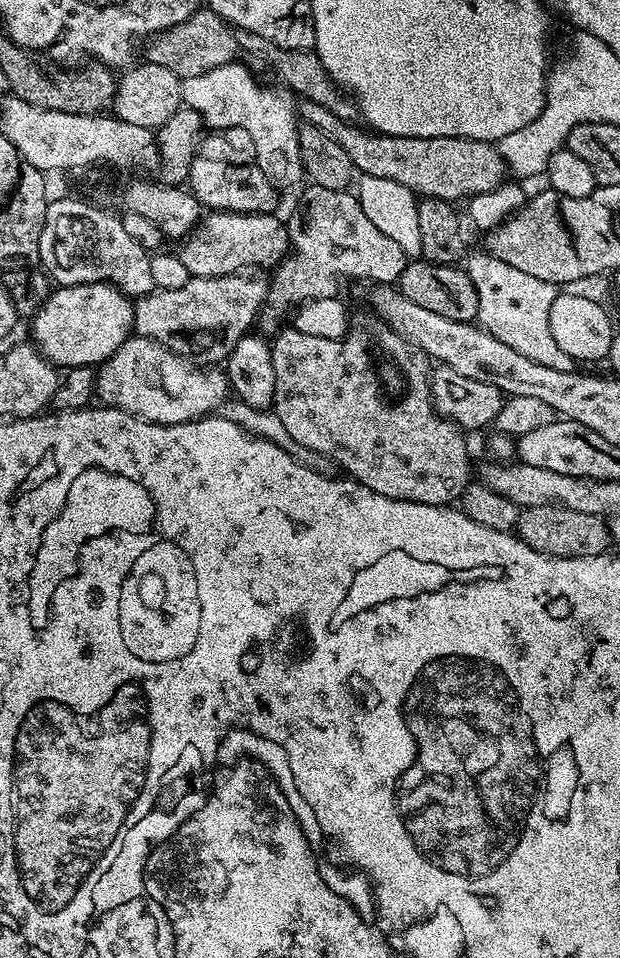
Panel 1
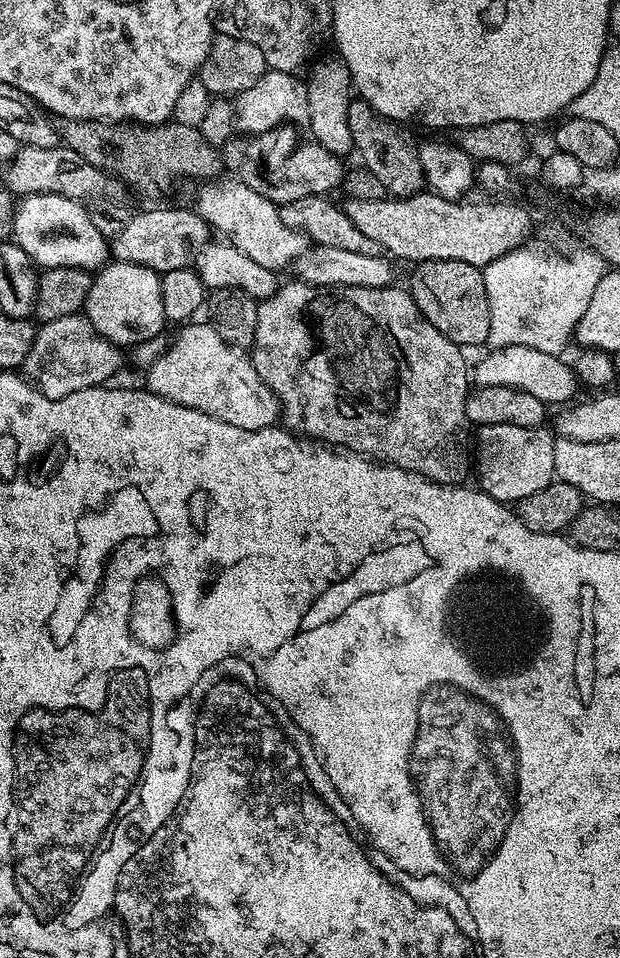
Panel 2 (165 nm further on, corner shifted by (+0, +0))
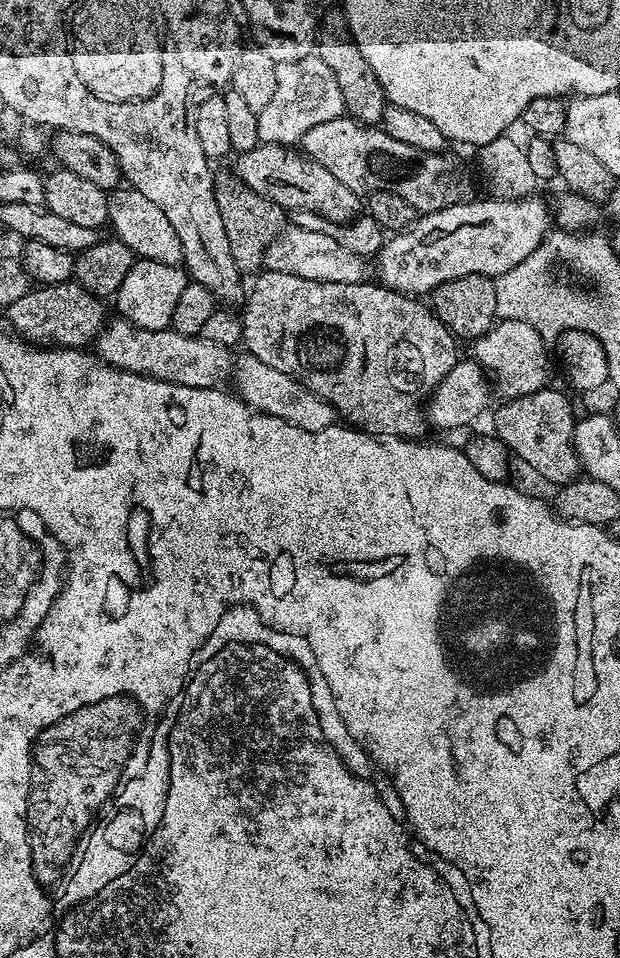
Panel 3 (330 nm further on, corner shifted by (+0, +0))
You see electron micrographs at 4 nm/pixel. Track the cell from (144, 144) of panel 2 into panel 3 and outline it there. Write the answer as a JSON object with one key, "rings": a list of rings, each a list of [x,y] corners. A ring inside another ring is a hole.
{"rings":[[[217,171],[214,176],[218,210],[226,226],[226,238],[230,238],[230,254],[234,254],[234,262],[238,262],[241,273],[255,273],[264,263],[264,252],[270,242],[274,242],[274,238],[284,231],[286,212],[270,198],[250,190],[250,186],[242,183],[239,176],[228,172]]]}

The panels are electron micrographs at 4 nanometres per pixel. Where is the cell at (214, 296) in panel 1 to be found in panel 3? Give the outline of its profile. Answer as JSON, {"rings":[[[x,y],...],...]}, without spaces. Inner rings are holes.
{"rings":[[[539,195],[522,200],[476,200],[446,206],[437,212],[423,213],[416,223],[403,232],[389,235],[374,257],[379,283],[395,292],[423,297],[431,294],[442,282],[462,278],[466,274],[493,278],[514,270],[518,262],[538,250],[554,224],[554,216],[539,200]]]}

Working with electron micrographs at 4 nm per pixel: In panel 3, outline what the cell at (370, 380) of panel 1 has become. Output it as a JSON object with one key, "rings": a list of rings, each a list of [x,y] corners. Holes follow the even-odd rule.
{"rings":[[[267,270],[261,271],[256,278],[257,280],[253,284],[251,281],[246,292],[246,299],[242,304],[242,309],[244,308],[244,312],[242,311],[242,344],[243,347],[248,347],[245,349],[251,356],[266,362],[266,366],[274,366],[274,370],[282,370],[282,374],[295,376],[302,386],[306,386],[314,394],[318,394],[318,398],[330,402],[330,406],[334,406],[336,415],[341,421],[347,422],[353,428],[359,428],[361,432],[370,432],[381,438],[390,436],[420,438],[425,435],[423,432],[424,428],[426,429],[426,412],[422,405],[431,397],[432,392],[442,382],[442,378],[446,378],[446,374],[450,374],[450,370],[456,365],[458,359],[458,353],[456,353],[457,337],[449,332],[427,303],[403,292],[395,292],[392,288],[386,288],[379,282],[373,282],[373,284],[368,284],[369,282],[359,284],[314,282],[310,278],[298,278],[294,274],[282,274]]]}

